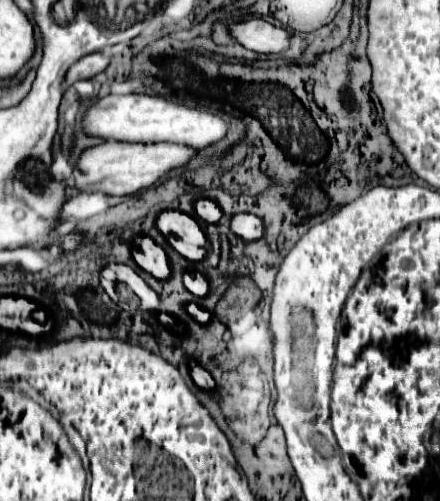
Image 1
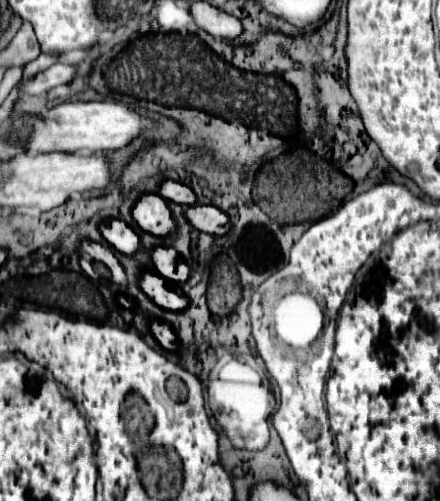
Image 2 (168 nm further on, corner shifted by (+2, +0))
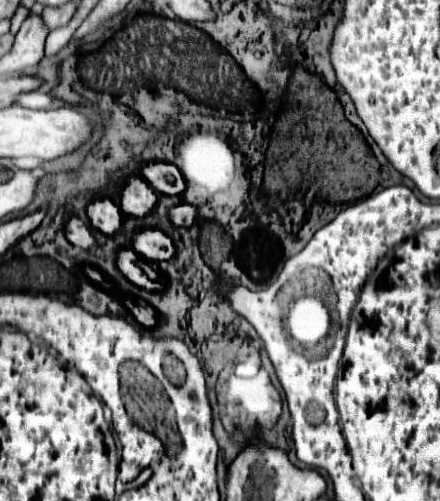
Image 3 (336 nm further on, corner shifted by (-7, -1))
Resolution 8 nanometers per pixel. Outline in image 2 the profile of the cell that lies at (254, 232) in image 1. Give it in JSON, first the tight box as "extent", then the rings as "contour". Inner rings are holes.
{"extent":[185,206,233,236],"contour":[[[193,206],[185,212],[187,220],[201,232],[207,232],[207,234],[213,234],[213,236],[225,236],[233,230],[233,224],[229,220],[229,216],[215,208],[215,206]]]}

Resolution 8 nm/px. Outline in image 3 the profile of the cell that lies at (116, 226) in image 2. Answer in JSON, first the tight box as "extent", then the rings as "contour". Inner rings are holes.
{"extent":[86,197,120,235],"contour":[[[96,197],[86,205],[86,217],[90,225],[106,235],[120,231],[120,207],[108,197]]]}

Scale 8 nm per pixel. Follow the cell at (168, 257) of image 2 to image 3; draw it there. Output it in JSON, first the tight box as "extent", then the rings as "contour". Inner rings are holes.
{"extent":[130,229,176,261],"contour":[[[136,229],[130,245],[138,255],[152,261],[168,261],[176,253],[172,239],[158,229]]]}

